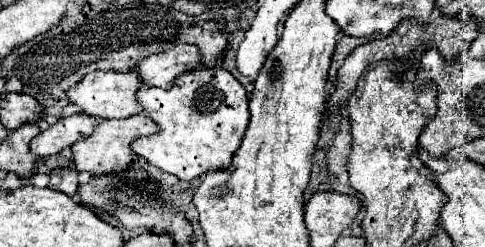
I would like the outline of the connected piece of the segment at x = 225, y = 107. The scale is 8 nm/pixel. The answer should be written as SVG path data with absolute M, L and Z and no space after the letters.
M196 68L184 72L168 90L140 88L136 100L158 126L158 132L132 140L132 150L148 164L180 180L194 180L208 170L230 166L232 154L240 146L248 126L248 92L224 68Z

